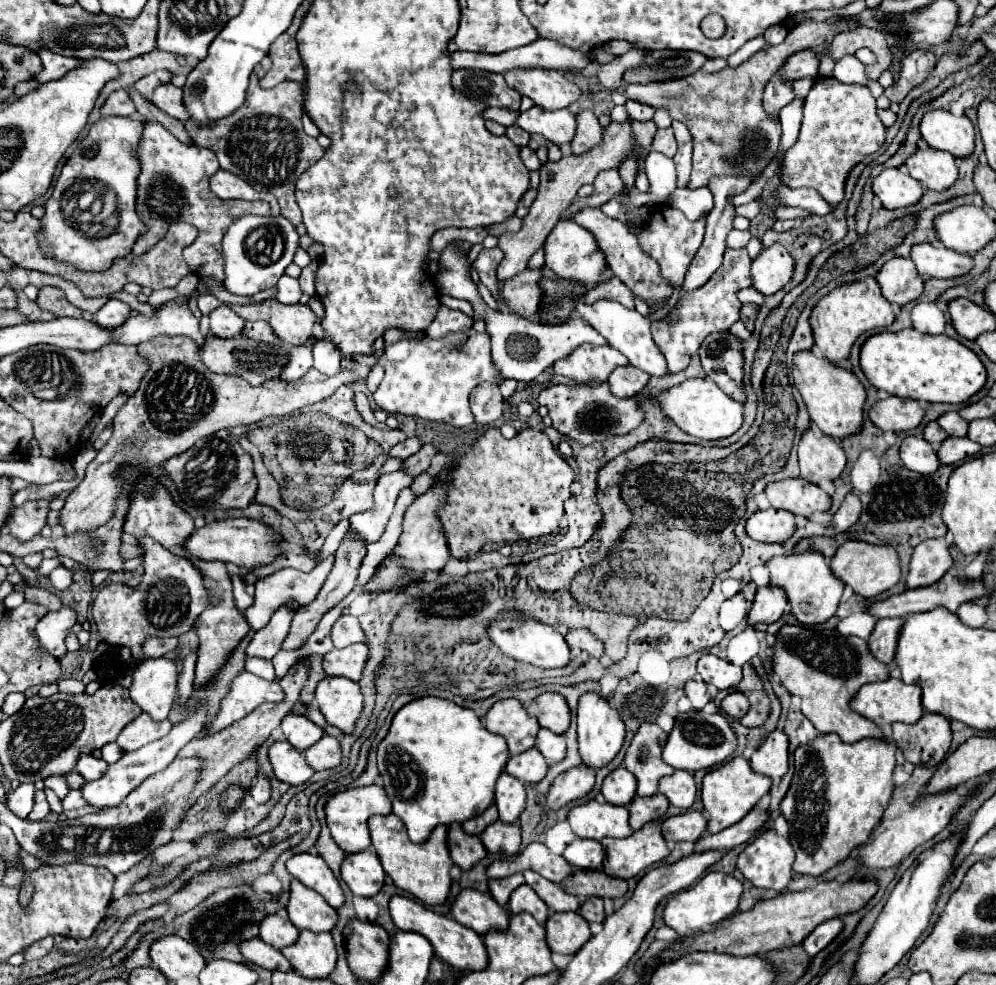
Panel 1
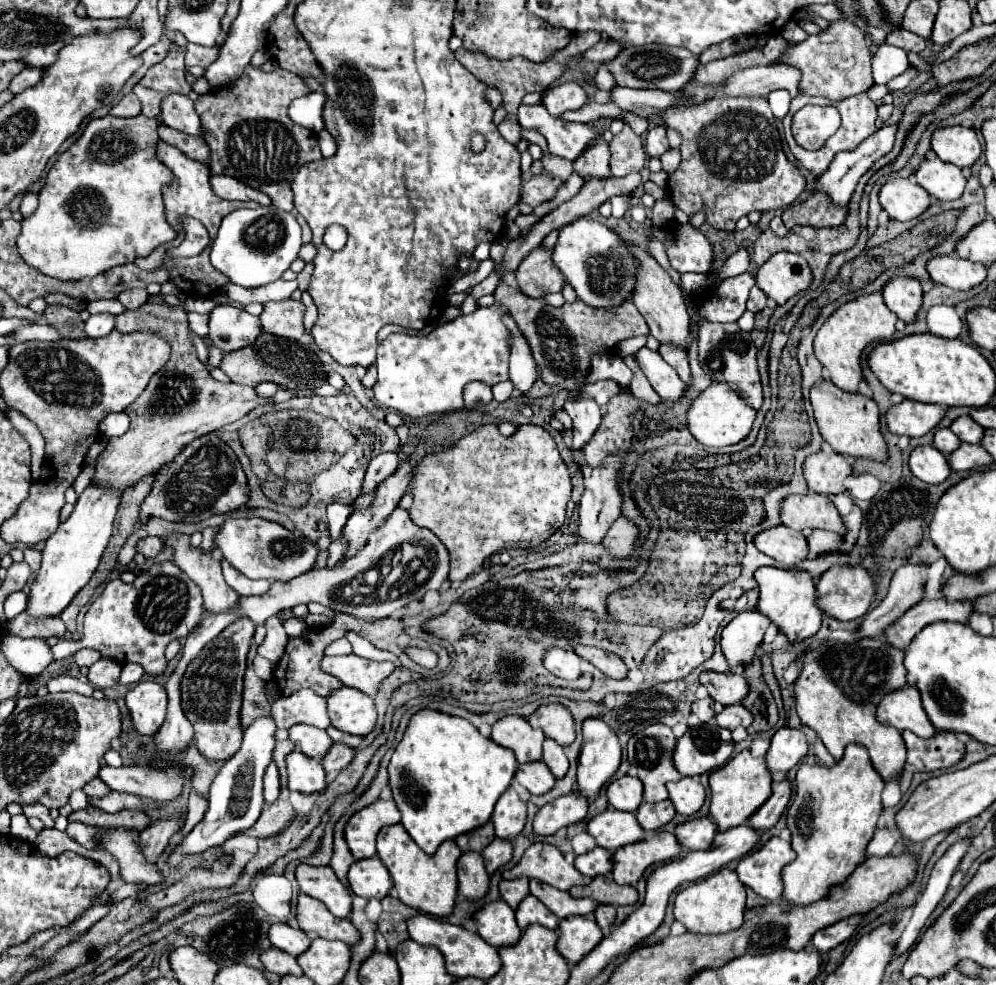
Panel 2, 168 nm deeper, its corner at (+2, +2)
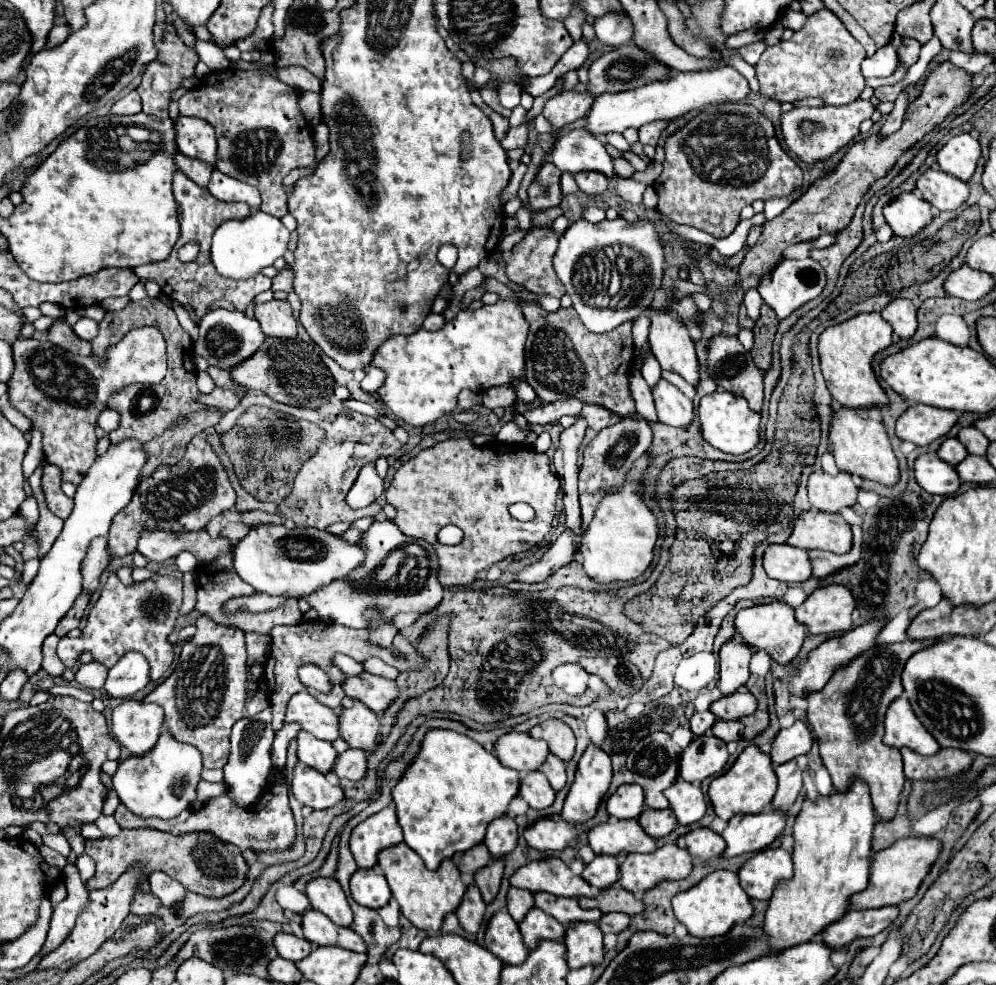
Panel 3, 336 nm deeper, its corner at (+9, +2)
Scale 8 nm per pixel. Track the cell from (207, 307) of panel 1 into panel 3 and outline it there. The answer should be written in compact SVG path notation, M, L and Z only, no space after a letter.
M267 301L257 305L255 319L261 323L261 329L269 337L279 339L295 339L297 337L297 321L293 319L291 305L287 301Z

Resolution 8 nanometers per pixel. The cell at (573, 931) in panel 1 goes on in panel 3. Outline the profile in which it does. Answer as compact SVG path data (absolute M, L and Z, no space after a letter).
M571 923L567 927L567 963L571 969L585 965L601 965L603 961L603 933L597 923Z

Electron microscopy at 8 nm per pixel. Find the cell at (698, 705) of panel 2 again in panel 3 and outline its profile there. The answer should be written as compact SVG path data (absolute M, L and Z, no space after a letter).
M705 711L705 713L695 713L691 717L691 731L699 737L699 735L705 735L711 727L715 725L715 715L711 711Z

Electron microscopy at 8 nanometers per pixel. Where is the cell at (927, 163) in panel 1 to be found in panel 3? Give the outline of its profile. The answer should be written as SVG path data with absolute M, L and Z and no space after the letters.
M929 169L917 179L917 189L925 201L929 201L937 211L955 211L959 209L967 197L969 187L967 183L947 175L939 169Z

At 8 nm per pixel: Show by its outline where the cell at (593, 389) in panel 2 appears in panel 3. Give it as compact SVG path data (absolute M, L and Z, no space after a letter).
M565 399L565 401L555 401L555 403L545 403L539 407L533 407L525 413L525 419L531 425L551 425L559 421L563 415L579 415L581 403L577 399Z

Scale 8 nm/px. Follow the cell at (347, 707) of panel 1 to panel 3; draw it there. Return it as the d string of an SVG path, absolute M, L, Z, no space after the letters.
M355 701L353 707L343 709L339 721L341 737L349 743L349 747L367 753L375 751L381 723L379 717L369 707L363 707L359 701Z

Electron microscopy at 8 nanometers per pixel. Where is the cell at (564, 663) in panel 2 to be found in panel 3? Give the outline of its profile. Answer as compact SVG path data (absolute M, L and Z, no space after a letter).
M565 663L559 665L553 671L553 681L559 689L563 689L567 695L581 695L587 689L587 671L583 671L583 667L579 667L577 663Z

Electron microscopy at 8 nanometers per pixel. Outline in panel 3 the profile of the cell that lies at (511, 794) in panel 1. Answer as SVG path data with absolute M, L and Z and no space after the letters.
M503 815L503 819L495 819L491 827L487 827L485 845L493 859L503 859L517 847L517 825L511 817Z

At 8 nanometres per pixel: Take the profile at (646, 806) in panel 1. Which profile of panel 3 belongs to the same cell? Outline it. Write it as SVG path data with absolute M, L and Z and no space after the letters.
M645 809L637 821L643 827L643 831L647 835L651 835L653 839L665 837L677 827L677 819L675 819L675 813L671 809L663 809L663 811Z

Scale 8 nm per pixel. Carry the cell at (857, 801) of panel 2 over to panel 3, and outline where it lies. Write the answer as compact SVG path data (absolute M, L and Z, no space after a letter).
M855 783L847 795L835 791L829 797L819 797L817 803L809 799L803 801L803 809L793 825L795 875L789 883L777 887L765 913L763 931L771 951L781 953L807 943L827 925L847 915L851 895L861 893L869 883L873 825L875 811L863 783Z

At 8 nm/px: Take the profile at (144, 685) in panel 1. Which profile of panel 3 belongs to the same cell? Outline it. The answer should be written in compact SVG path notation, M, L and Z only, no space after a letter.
M123 701L113 709L111 731L131 755L147 755L163 731L163 709L155 703Z

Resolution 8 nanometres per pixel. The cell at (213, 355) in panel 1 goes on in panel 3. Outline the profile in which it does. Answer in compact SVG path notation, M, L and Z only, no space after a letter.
M267 337L263 347L251 359L247 359L247 363L235 367L231 375L239 385L263 391L273 401L293 407L317 409L329 401L335 389L335 377L329 363L333 363L333 359L329 359L313 341L287 341Z

